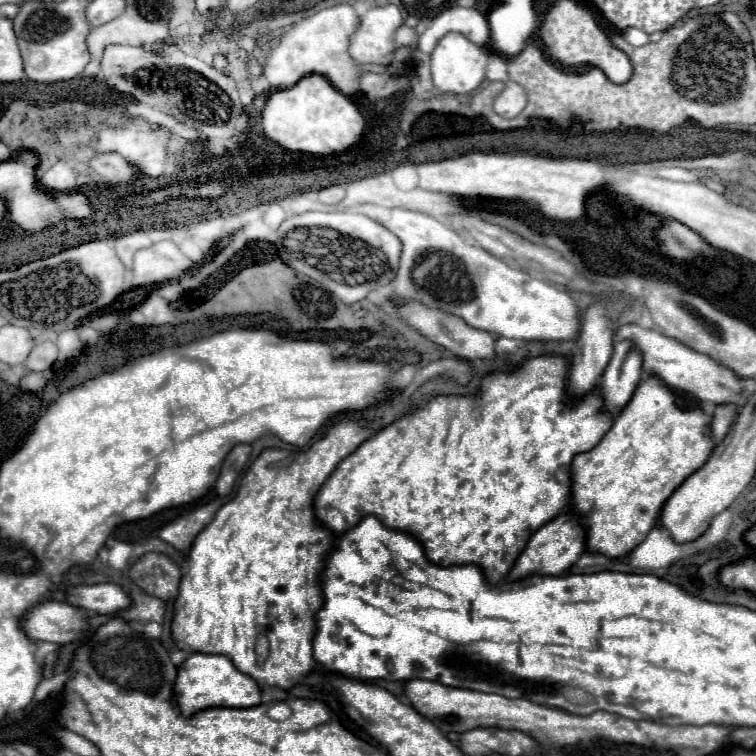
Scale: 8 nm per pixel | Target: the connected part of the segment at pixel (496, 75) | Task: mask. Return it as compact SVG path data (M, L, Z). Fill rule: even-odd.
M492 53L490 55L490 61L488 61L488 73L486 77L490 81L508 81L508 73L506 73L506 57L498 55L498 53Z

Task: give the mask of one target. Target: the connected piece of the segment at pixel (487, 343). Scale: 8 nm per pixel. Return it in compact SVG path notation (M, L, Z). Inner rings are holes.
M406 303L402 307L394 307L394 313L398 313L408 325L418 329L424 337L450 349L454 355L458 355L462 359L492 359L494 357L494 337L486 331L478 331L478 329L468 327L460 317L442 313L440 309L428 309L420 303Z

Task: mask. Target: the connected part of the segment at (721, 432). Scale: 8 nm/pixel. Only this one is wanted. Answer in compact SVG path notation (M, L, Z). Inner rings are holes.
M728 403L728 405L716 405L714 407L714 421L712 421L712 435L716 439L716 443L720 443L724 439L724 435L728 433L732 421L736 417L736 405Z

